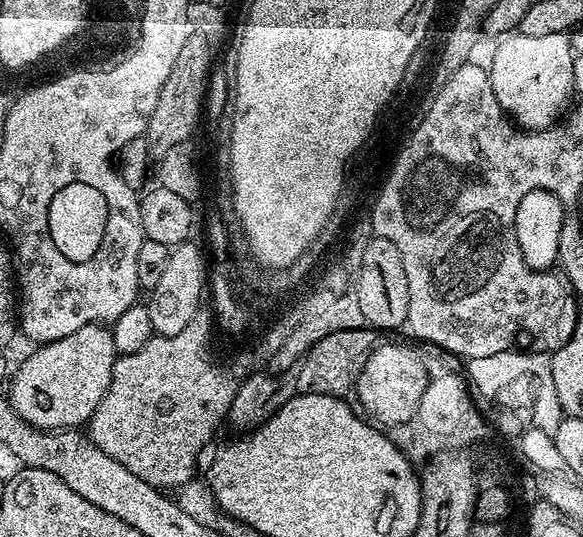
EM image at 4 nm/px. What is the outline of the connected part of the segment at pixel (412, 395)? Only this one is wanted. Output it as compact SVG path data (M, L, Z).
M397 342L378 345L357 378L355 395L361 401L360 409L382 427L406 425L417 413L423 392L427 391L429 369L427 363L409 346L400 346Z

